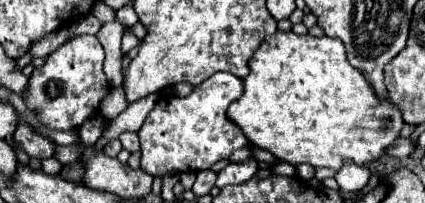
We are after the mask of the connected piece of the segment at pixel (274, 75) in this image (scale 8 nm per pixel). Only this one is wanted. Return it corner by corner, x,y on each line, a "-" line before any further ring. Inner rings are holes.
277,31
267,37
249,59
249,75
243,77
243,89
241,99
229,105
227,117
245,133
249,143
255,143
259,149
265,149
279,161
291,165
309,163
313,167
331,167
335,171
347,159
365,165
385,155
385,149
393,145
403,127
401,111
393,107
389,99
377,101
365,77
349,65
341,41
329,37
295,35
293,31

